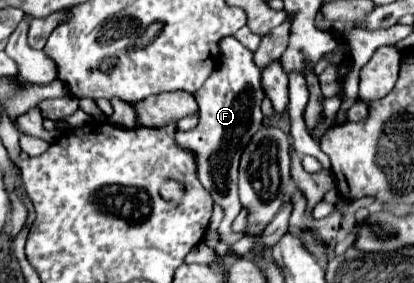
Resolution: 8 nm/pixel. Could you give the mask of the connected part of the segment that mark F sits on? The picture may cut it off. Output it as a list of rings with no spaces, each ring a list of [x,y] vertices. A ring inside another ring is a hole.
[[[234,37],[222,39],[218,43],[222,51],[222,59],[218,69],[206,79],[200,87],[196,103],[200,107],[200,121],[192,131],[176,131],[176,143],[194,151],[198,159],[198,179],[206,191],[210,191],[212,199],[224,209],[224,219],[218,227],[218,235],[222,241],[232,241],[232,221],[242,209],[238,199],[238,161],[246,143],[254,137],[258,127],[262,127],[262,111],[260,103],[264,99],[264,91],[260,85],[260,69],[254,65],[252,51],[248,51],[240,41]]]

